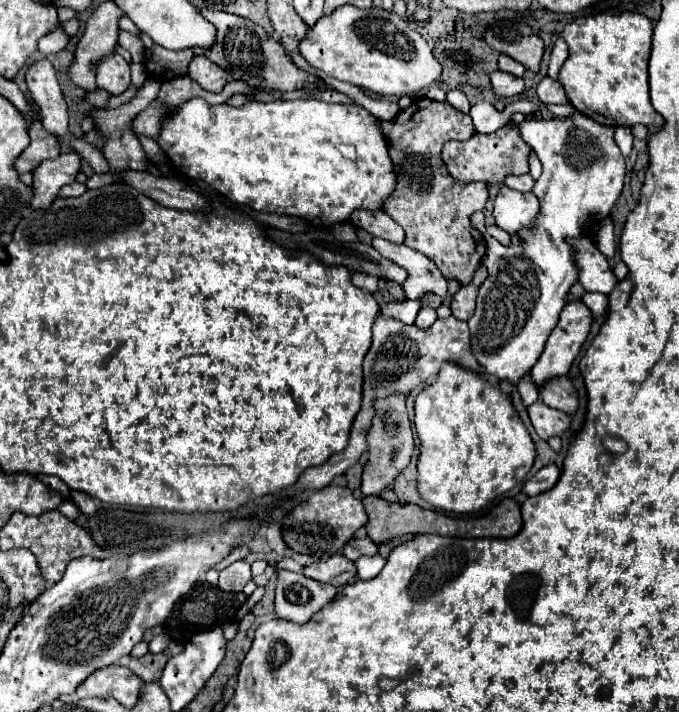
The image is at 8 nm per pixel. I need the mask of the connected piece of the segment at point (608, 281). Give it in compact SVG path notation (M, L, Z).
M590 236L572 240L572 246L576 246L576 262L580 270L578 282L584 286L584 290L610 294L618 280L610 270L608 258L594 246Z

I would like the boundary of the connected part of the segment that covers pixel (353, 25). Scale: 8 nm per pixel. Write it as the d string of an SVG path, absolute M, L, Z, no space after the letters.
M340 6L330 16L322 16L300 40L298 52L314 70L382 96L408 94L416 98L424 94L442 72L426 40L398 14L376 6L368 10Z

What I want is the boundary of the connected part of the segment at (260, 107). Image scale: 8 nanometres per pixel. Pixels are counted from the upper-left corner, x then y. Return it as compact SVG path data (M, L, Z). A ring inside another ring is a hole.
M192 98L170 112L170 116L162 124L162 134L156 142L160 144L160 148L168 154L172 164L186 178L204 180L208 186L212 186L214 190L218 190L220 194L224 194L232 202L246 204L252 210L306 218L316 226L332 226L336 222L346 222L346 220L350 220L350 214L354 210L382 210L384 200L396 188L396 170L394 170L394 164L390 160L390 154L388 154L388 142L386 142L386 136L382 134L380 120L374 118L366 108L362 108L358 104L330 104L330 102L322 102L322 100L272 100L272 102L250 100L248 104L244 104L240 108L232 108L228 104L210 106L208 102L204 102L200 98Z

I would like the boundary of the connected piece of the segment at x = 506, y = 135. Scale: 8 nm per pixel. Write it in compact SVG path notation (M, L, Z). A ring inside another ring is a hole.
M502 126L492 134L474 134L466 142L450 140L444 144L442 160L448 166L452 178L460 182L486 182L486 184L500 184L506 176L522 176L528 174L528 156L532 148L520 138L514 126Z

